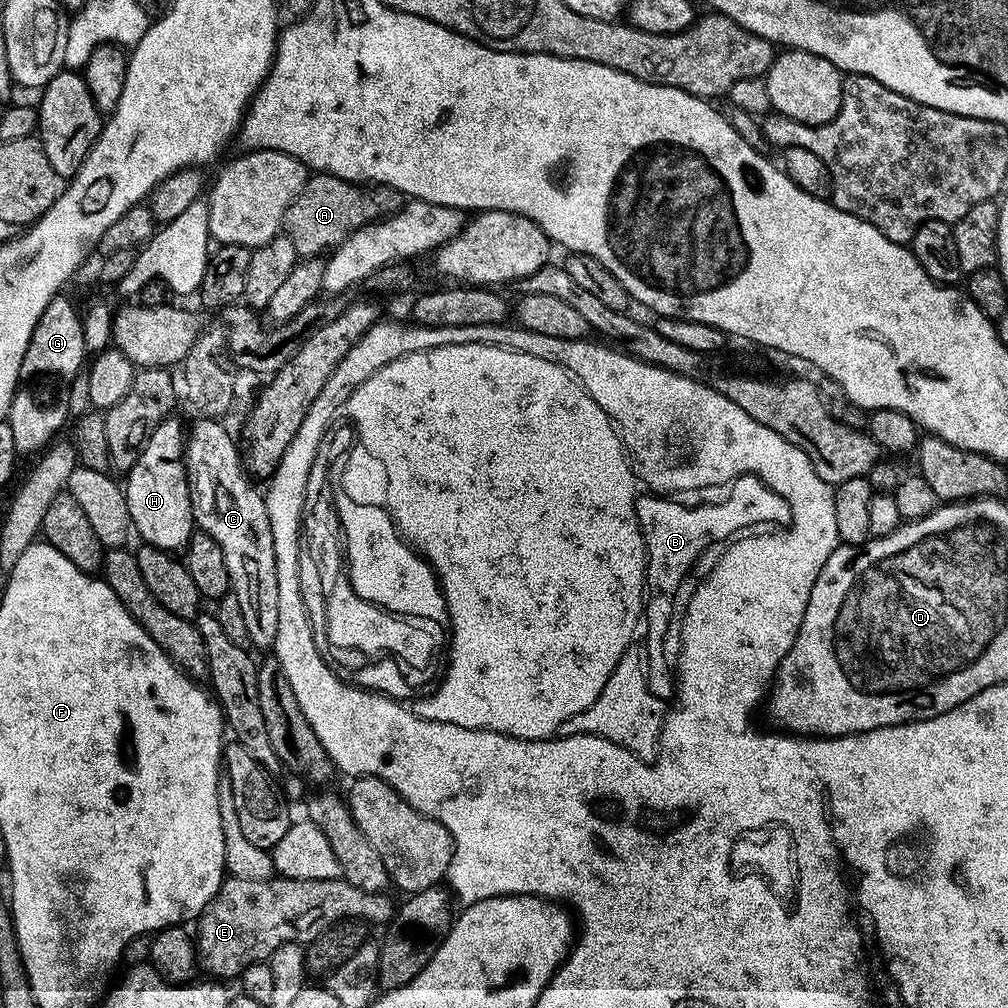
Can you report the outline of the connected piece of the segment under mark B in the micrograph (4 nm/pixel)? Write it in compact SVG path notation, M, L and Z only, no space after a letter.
M756 476L736 477L731 481L728 490L728 497L721 504L700 504L697 508L687 508L676 501L679 499L669 498L664 494L640 494L636 498L636 517L644 535L646 553L646 592L650 597L646 604L646 675L650 694L665 702L675 697L676 678L673 669L668 669L668 656L664 653L664 631L668 628L668 612L664 608L671 606L672 595L679 590L680 583L687 578L688 571L696 564L696 559L711 546L712 540L727 541L745 530L755 529L752 528L755 524L787 526L792 523L786 498L770 490L770 486L766 486L766 482Z

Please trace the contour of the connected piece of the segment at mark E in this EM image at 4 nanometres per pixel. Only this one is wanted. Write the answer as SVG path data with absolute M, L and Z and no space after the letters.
M228 876L214 898L204 907L195 921L194 939L196 954L201 969L209 972L209 977L239 977L242 970L251 964L267 961L283 944L303 944L307 946L312 940L323 934L327 928L333 928L344 920L360 920L369 926L387 925L394 915L394 903L384 892L367 892L350 886L342 878L339 880L247 880L237 876Z

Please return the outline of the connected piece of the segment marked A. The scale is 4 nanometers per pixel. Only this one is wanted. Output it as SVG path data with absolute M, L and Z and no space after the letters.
M328 172L309 175L304 188L286 210L282 225L283 235L294 242L297 257L312 258L320 251L339 246L354 230L374 224L385 216L391 216L406 203L397 188L365 186L354 180L343 180Z

